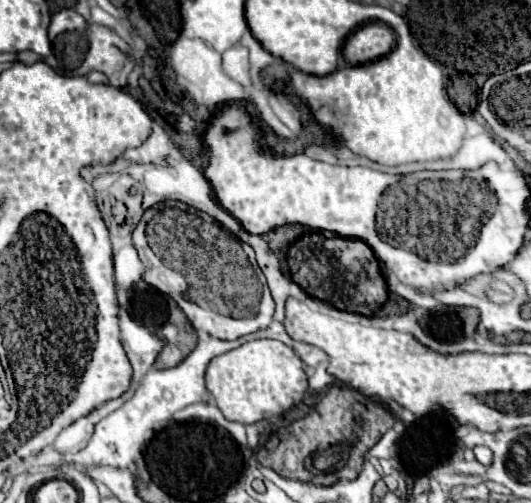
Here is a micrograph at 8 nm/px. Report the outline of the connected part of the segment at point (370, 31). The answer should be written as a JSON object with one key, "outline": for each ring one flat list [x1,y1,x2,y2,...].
{"outline":[[368,23,352,33,342,49,346,63,358,65,388,55,396,43,394,31,384,23]]}

